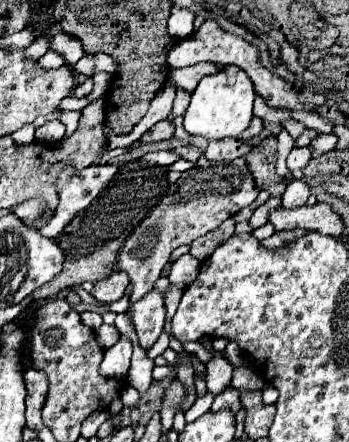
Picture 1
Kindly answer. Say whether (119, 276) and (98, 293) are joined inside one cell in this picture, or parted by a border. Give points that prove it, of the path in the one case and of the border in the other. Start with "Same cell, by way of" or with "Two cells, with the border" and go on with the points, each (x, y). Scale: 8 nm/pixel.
Same cell, by way of (109, 283)

